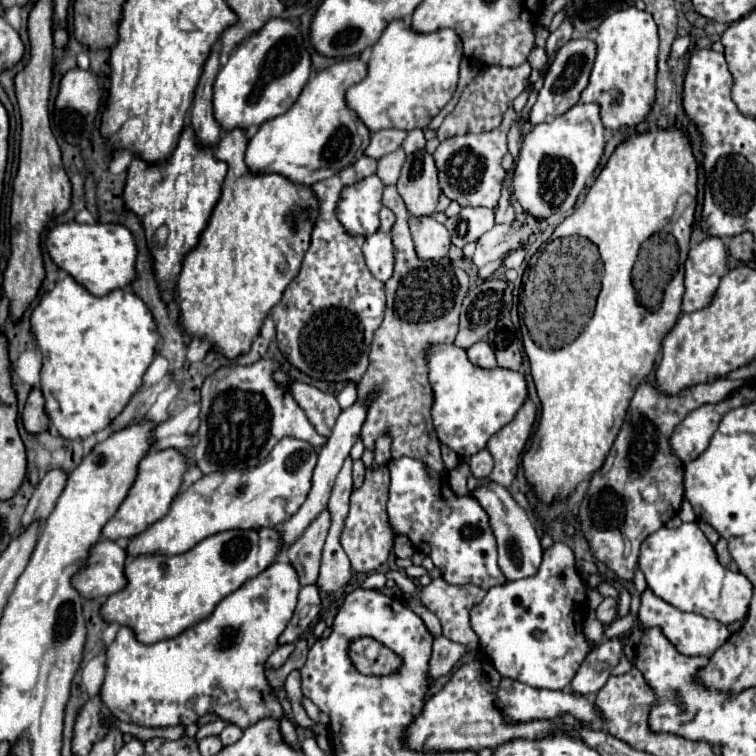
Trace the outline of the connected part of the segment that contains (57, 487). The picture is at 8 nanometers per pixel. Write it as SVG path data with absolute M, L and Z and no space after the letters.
M58 467L50 469L42 477L42 481L38 483L38 487L36 487L28 507L26 507L26 513L22 517L22 529L34 519L38 519L42 523L46 521L46 517L52 513L52 509L56 505L56 499L60 497L60 493L66 485L66 479L68 479L68 473L64 469L58 469Z

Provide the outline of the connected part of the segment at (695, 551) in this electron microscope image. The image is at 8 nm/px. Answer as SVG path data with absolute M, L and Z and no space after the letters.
M682 523L676 529L662 527L652 533L642 543L640 569L646 575L648 587L680 611L700 613L724 625L740 621L748 613L754 585L742 573L720 565L712 543L698 529L698 523Z

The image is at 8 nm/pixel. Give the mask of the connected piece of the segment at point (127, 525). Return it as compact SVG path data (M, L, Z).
M172 447L162 449L162 451L152 449L140 461L138 477L136 477L136 483L132 485L132 491L128 491L128 497L124 499L124 503L120 505L116 515L106 523L102 535L112 541L116 541L120 537L136 537L136 535L144 533L150 525L160 521L168 513L174 497L180 493L186 471L188 471L186 457L178 449L172 449Z

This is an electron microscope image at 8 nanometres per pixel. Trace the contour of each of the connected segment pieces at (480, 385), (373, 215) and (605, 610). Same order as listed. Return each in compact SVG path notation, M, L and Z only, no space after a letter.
M428 345L424 349L424 359L428 365L428 379L434 389L432 419L438 439L442 445L454 451L460 461L466 461L474 453L482 451L488 439L508 425L528 399L526 377L520 371L504 367L482 369L472 365L466 351L456 345Z
M376 175L362 179L360 183L352 185L352 189L342 191L342 199L338 205L338 219L340 223L364 237L376 233L380 227L378 211L382 207L382 181Z
M606 597L602 603L600 603L600 607L596 609L596 615L598 615L598 619L602 621L602 623L612 623L614 619L616 619L616 609L618 609L618 603L616 603L616 599L610 599L610 597Z

